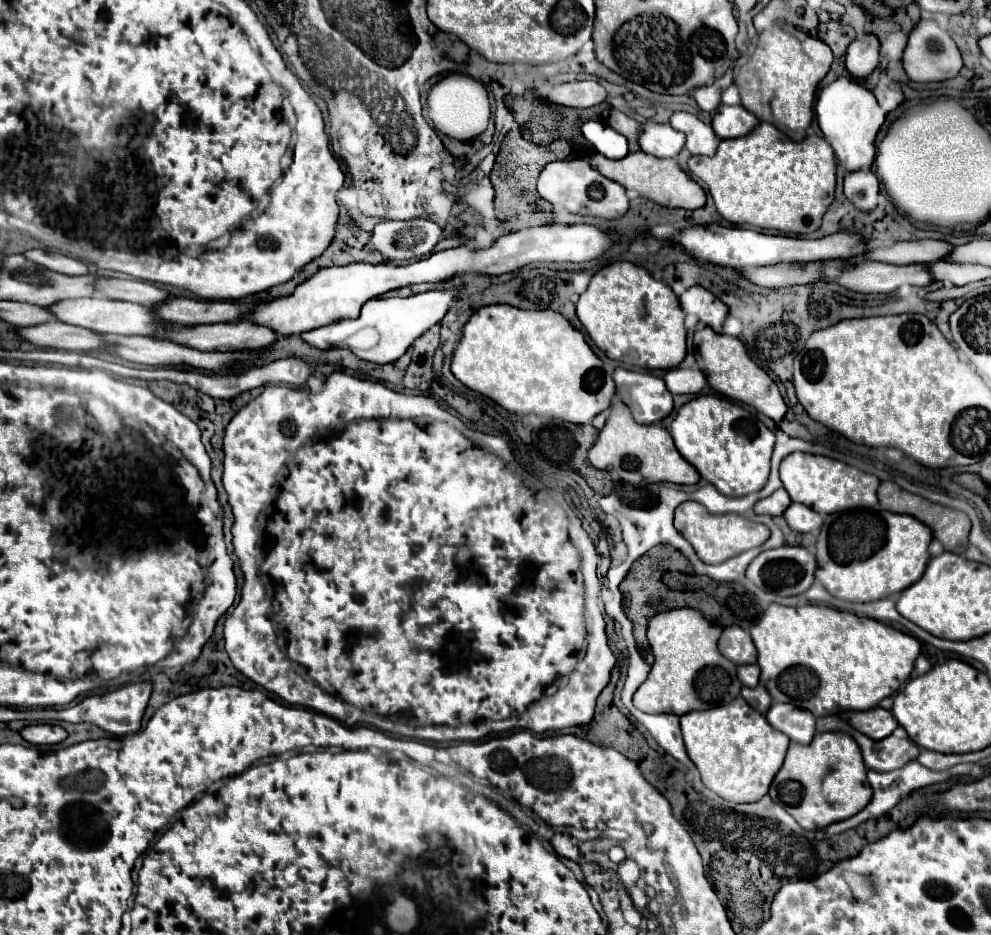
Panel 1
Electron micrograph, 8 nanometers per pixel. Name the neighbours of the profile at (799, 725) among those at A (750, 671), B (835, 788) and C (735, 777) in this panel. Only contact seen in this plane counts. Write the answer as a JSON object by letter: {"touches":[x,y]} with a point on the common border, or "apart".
{"A":"apart","B":{"touches":[802,743]},"C":{"touches":[776,728]}}

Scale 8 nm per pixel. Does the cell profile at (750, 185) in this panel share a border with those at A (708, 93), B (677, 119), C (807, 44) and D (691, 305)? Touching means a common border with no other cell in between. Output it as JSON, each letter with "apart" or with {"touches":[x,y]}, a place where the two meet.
{"A":"apart","B":{"touches":[708,156]},"C":{"touches":[782,131]},"D":"apart"}

